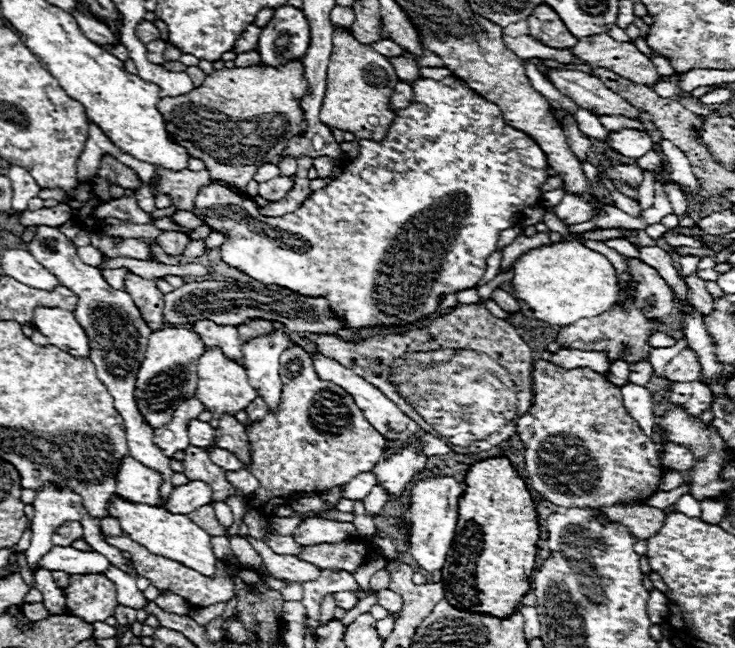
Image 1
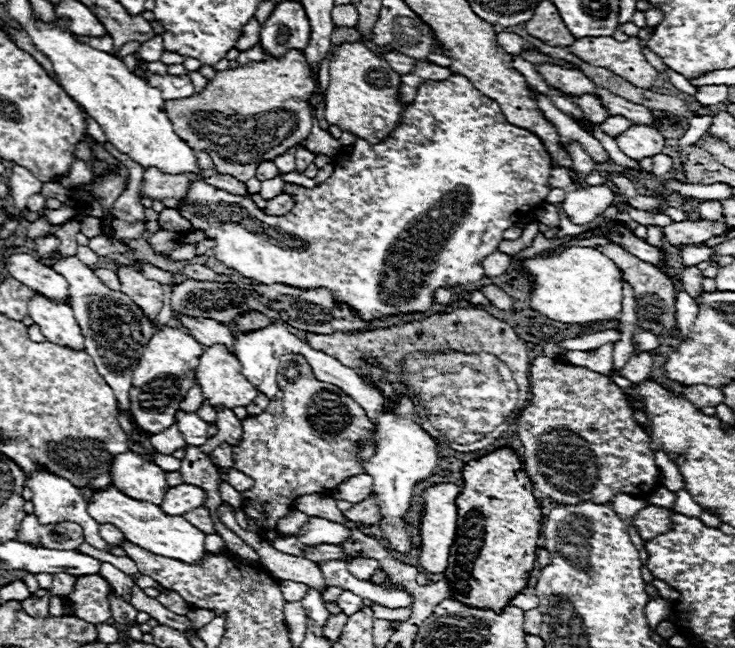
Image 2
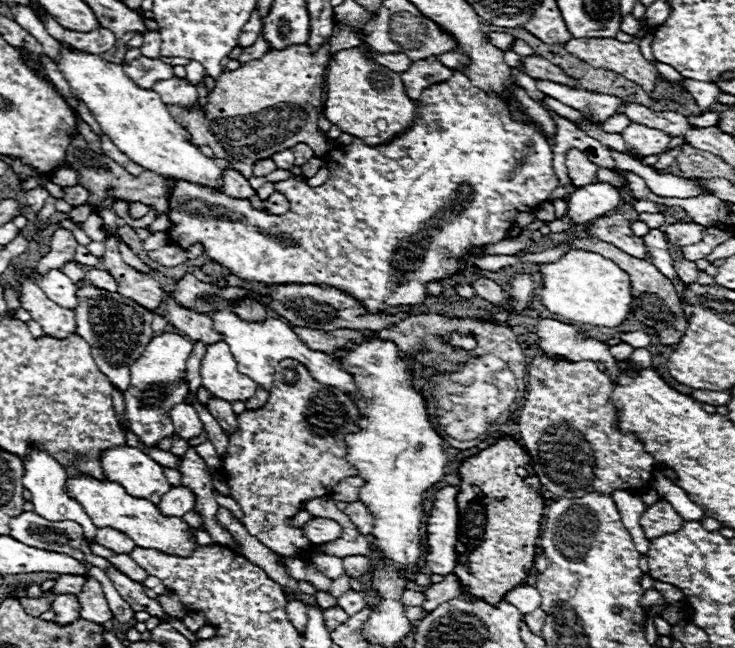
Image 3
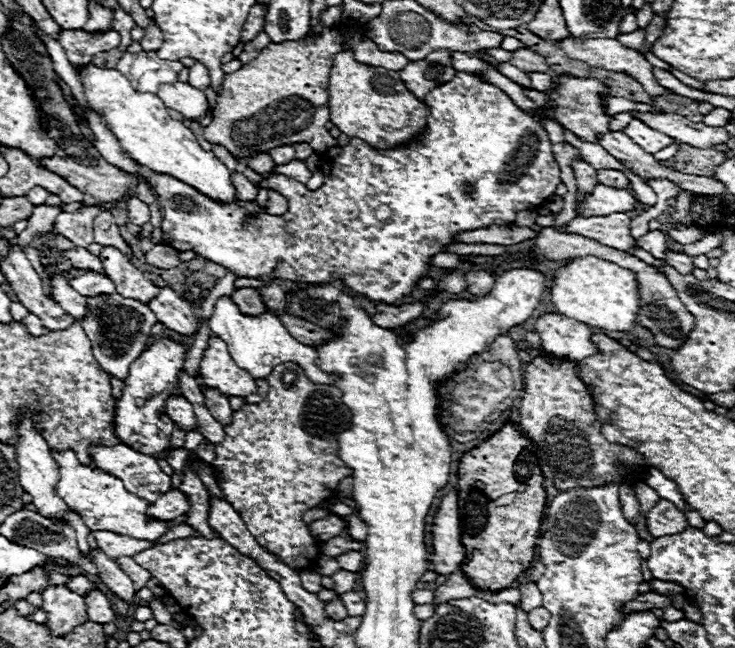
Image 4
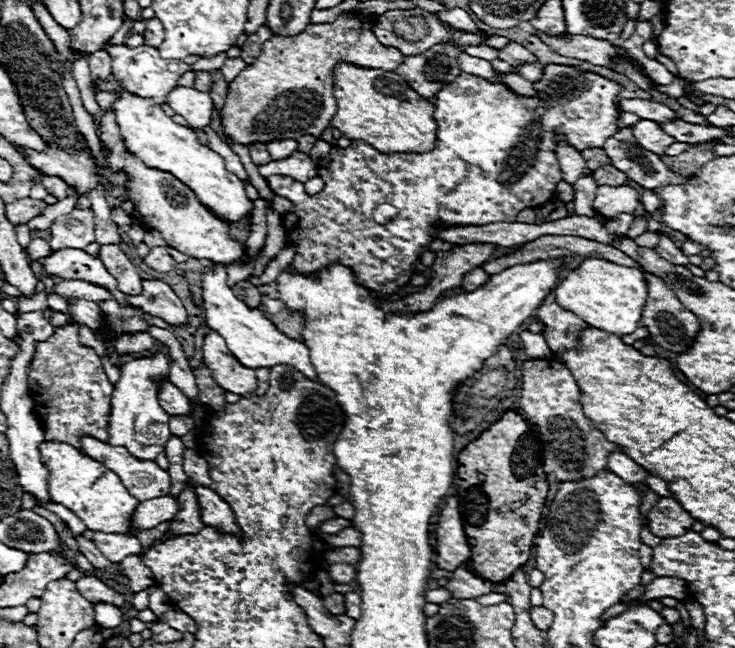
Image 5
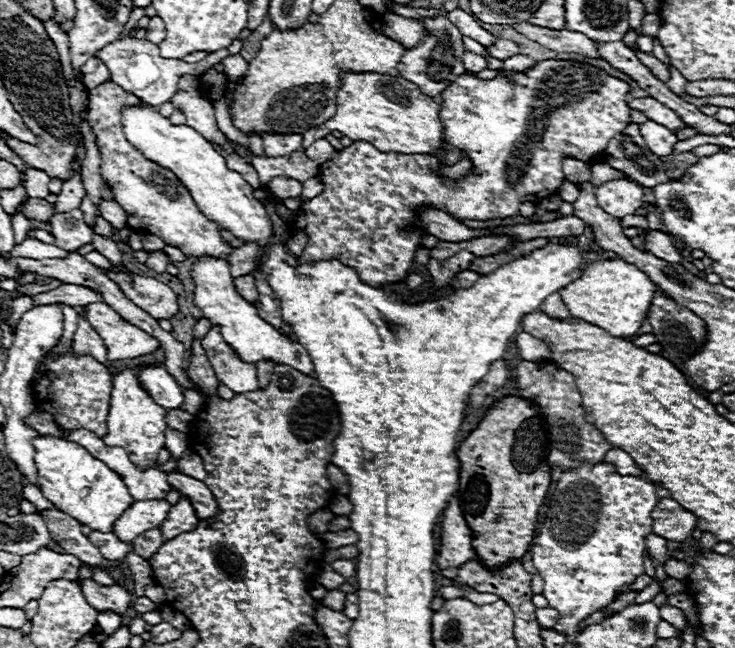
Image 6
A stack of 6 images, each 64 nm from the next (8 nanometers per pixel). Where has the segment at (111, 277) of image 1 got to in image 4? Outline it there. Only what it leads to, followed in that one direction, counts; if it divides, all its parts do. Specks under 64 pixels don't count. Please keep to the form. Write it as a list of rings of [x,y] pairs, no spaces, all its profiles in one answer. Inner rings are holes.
[[[82,274],[76,278],[70,278],[70,286],[80,296],[100,296],[100,294],[114,294],[116,292],[112,280],[96,276],[96,274]]]

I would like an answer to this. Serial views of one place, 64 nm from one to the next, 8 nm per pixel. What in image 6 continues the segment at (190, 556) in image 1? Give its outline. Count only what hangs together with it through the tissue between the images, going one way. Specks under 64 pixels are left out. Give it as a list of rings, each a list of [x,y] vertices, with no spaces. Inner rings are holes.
[[[38,436],[32,446],[34,464],[38,468],[38,484],[44,498],[88,528],[110,532],[114,520],[118,520],[118,516],[122,516],[122,512],[134,502],[120,476],[104,462],[96,460],[86,448],[54,436]]]

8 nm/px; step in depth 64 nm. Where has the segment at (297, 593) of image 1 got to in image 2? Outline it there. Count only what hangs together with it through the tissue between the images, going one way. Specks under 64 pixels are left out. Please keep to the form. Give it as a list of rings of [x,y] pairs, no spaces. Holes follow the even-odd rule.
[[[284,580],[280,584],[280,588],[282,588],[282,594],[286,596],[286,600],[302,600],[308,592],[306,584],[296,584],[296,582],[288,582],[288,580]]]

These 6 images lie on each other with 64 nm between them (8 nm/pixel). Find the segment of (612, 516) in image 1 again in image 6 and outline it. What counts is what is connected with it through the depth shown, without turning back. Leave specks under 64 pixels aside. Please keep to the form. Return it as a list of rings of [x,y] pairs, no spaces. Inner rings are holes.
[[[662,498],[654,508],[654,534],[670,542],[684,542],[696,528],[698,518],[676,500]]]

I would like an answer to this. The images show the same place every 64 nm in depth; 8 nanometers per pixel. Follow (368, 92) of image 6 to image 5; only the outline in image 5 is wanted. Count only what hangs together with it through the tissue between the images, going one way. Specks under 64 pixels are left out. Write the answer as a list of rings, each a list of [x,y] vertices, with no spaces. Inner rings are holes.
[[[340,62],[336,66],[336,76],[334,76],[334,96],[338,104],[336,112],[336,128],[344,130],[344,136],[350,140],[364,140],[372,144],[380,152],[428,152],[434,148],[436,142],[436,122],[432,118],[434,114],[434,104],[418,92],[414,92],[406,80],[402,80],[396,72],[384,72],[384,70],[366,70],[366,68],[354,68],[352,64]]]

